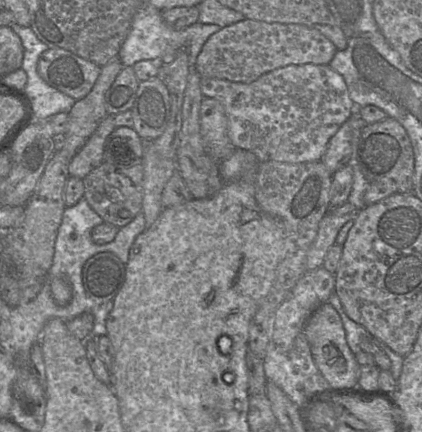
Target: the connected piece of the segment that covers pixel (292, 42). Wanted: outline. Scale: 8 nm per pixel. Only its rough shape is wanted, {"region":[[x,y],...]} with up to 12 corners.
{"region":[[245,18],[212,34],[201,78],[251,83],[329,64],[314,28]]}

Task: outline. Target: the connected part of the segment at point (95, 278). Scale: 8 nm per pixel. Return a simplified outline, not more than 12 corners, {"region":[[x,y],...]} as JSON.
{"region":[[113,253],[86,261],[83,283],[97,304],[113,300],[125,265]]}

